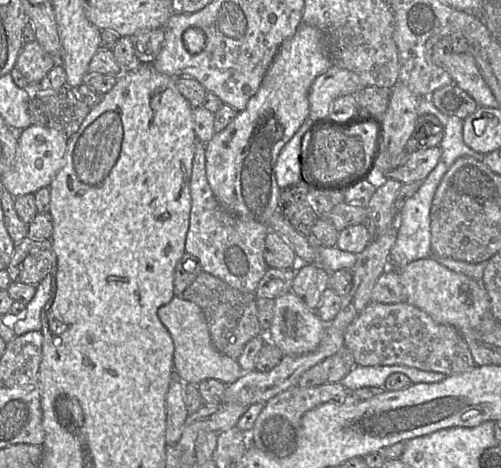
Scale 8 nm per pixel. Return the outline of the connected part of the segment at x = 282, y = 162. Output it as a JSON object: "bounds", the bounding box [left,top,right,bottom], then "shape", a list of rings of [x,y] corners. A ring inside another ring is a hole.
{"bounds":[275,119,311,188],"shape":[[[311,119],[301,125],[293,137],[283,146],[275,165],[275,176],[279,187],[286,188],[296,184],[299,179],[298,153],[303,134],[309,126]]]}

